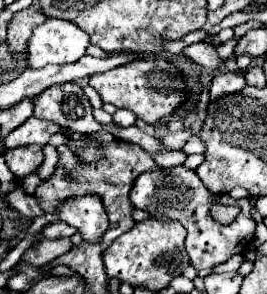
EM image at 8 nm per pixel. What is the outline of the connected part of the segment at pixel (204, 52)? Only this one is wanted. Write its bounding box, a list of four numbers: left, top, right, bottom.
[183,41,223,71]

